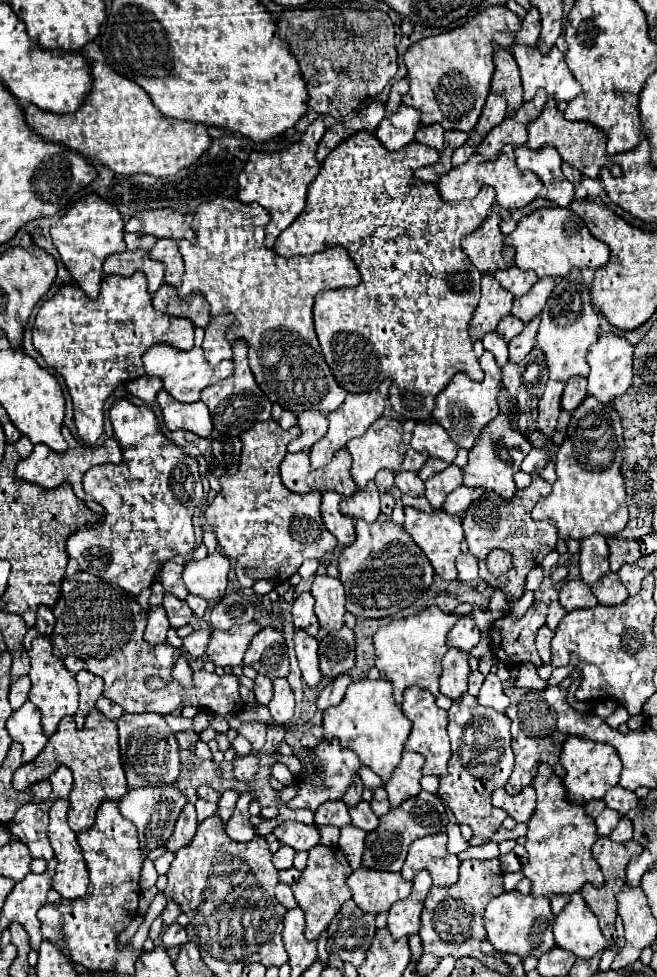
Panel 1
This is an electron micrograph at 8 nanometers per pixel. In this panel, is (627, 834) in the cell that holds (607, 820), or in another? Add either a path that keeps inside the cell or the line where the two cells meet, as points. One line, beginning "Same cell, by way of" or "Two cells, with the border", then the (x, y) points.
Two cells, with the border (609, 837), (609, 834), (613, 832), (613, 830), (617, 827), (619, 820), (622, 818), (622, 815)

